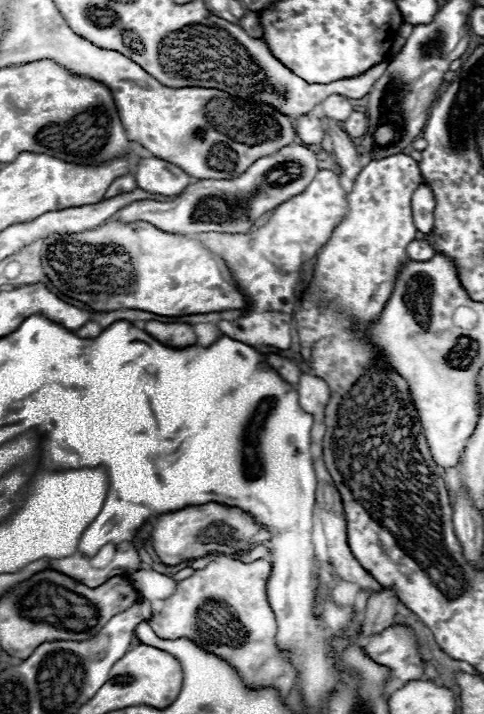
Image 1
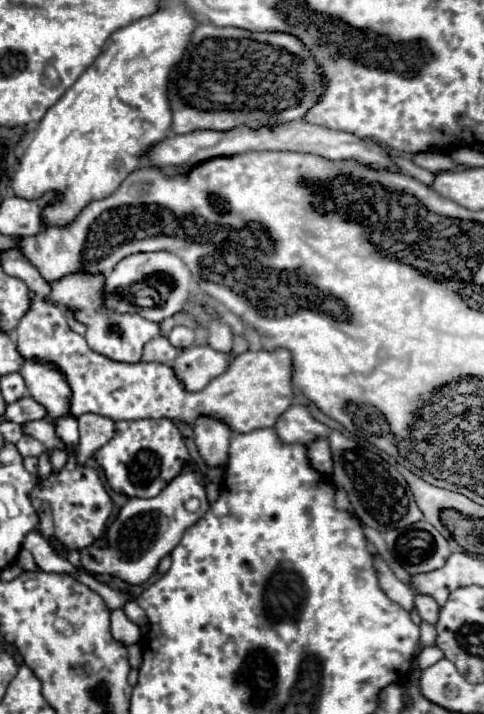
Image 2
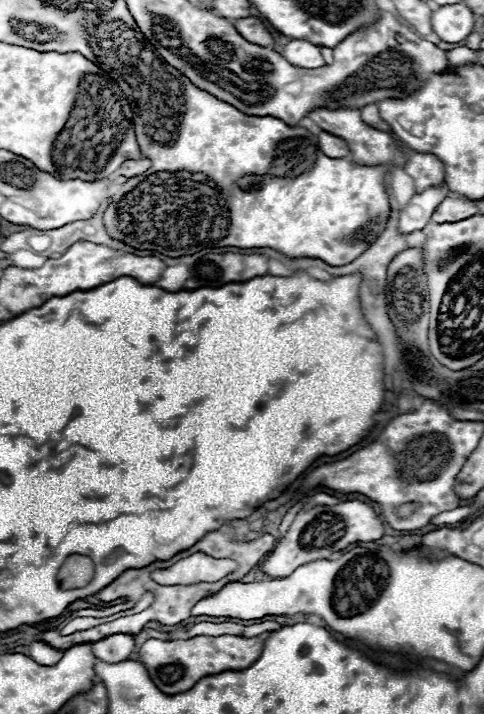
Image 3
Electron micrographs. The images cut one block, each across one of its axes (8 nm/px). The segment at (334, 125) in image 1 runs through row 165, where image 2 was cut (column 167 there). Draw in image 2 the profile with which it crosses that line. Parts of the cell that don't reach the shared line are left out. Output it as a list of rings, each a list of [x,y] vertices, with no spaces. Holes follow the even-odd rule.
[[[156,336],[154,340],[150,340],[144,346],[142,362],[166,364],[166,362],[172,362],[174,358],[176,358],[176,348],[170,344],[170,340],[166,336]]]

